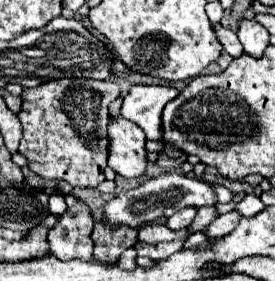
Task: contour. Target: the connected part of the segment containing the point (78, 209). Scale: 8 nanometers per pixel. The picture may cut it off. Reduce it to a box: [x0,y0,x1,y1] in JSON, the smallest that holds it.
[49,201,95,261]

